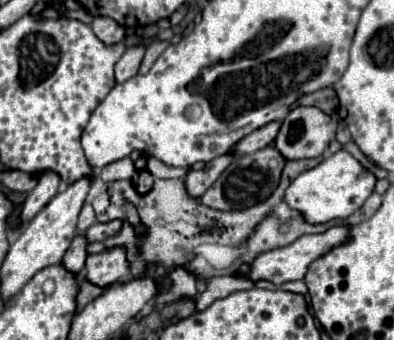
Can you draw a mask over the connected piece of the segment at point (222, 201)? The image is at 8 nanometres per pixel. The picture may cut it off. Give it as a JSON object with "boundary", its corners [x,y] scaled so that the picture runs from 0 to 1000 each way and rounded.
{"boundary":[[[693,426],[657,438],[637,456],[602,462],[602,474],[591,474],[561,509],[561,521],[520,562],[520,574],[510,579],[510,597],[556,621],[602,621],[602,615],[627,615],[637,603],[652,603],[698,562],[718,485],[723,485],[723,468]]]}

